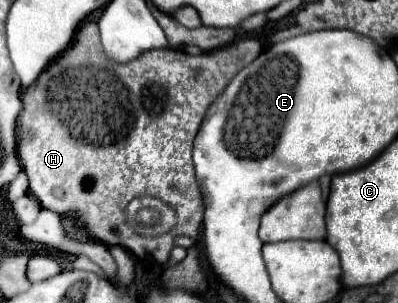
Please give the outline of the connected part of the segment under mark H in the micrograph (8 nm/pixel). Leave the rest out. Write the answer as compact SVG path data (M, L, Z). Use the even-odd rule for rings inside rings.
M90 21L82 25L74 43L40 73L36 83L32 83L22 97L24 109L18 115L20 137L16 153L22 167L26 167L30 191L36 195L42 207L56 211L58 215L72 215L80 219L82 225L106 245L120 245L136 259L154 257L158 263L168 263L172 241L178 235L196 239L204 217L202 193L198 189L192 163L192 141L198 133L198 127L210 103L226 89L232 77L252 63L260 53L262 43L258 39L242 37L222 49L202 55L188 55L180 49L168 47L152 49L142 53L136 61L120 65L104 59L96 23ZM144 207L156 209L160 219L174 219L176 227L170 227L172 231L162 237L136 235L126 223L126 215L128 219L134 219L134 215Z

